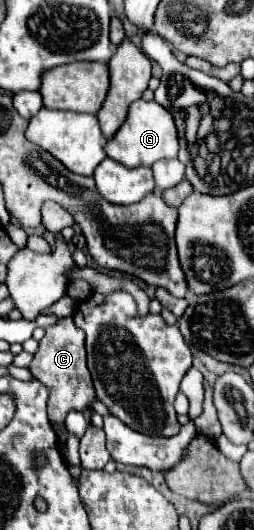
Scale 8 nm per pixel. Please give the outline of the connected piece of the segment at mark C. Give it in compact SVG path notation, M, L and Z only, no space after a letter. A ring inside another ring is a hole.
M60 318L54 326L44 328L46 334L38 344L38 350L34 354L34 360L30 364L30 372L50 388L50 400L48 400L48 420L52 426L60 428L60 444L66 444L68 430L64 426L66 416L76 410L92 410L92 402L96 400L94 384L90 378L90 372L86 368L86 350L84 350L84 332L72 322L72 318Z

